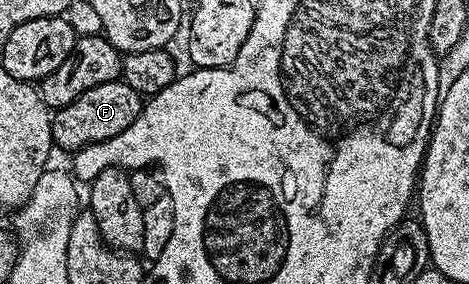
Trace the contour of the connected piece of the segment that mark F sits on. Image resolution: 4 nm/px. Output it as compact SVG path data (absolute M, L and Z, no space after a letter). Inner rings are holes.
M115 80L100 84L72 100L72 104L59 106L53 111L50 123L55 147L63 146L67 152L73 152L88 144L120 136L120 132L124 132L124 128L128 128L128 124L140 116L143 105L143 95L137 94L126 82Z

